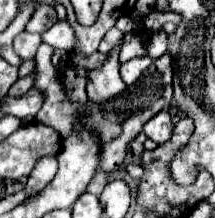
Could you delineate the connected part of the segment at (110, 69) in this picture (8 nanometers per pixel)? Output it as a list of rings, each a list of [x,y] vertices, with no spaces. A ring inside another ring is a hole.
[[[117,44],[109,54],[107,60],[103,62],[101,68],[95,68],[87,74],[87,96],[93,102],[105,102],[113,98],[115,94],[121,94],[125,84],[119,76],[119,50],[121,46]]]

